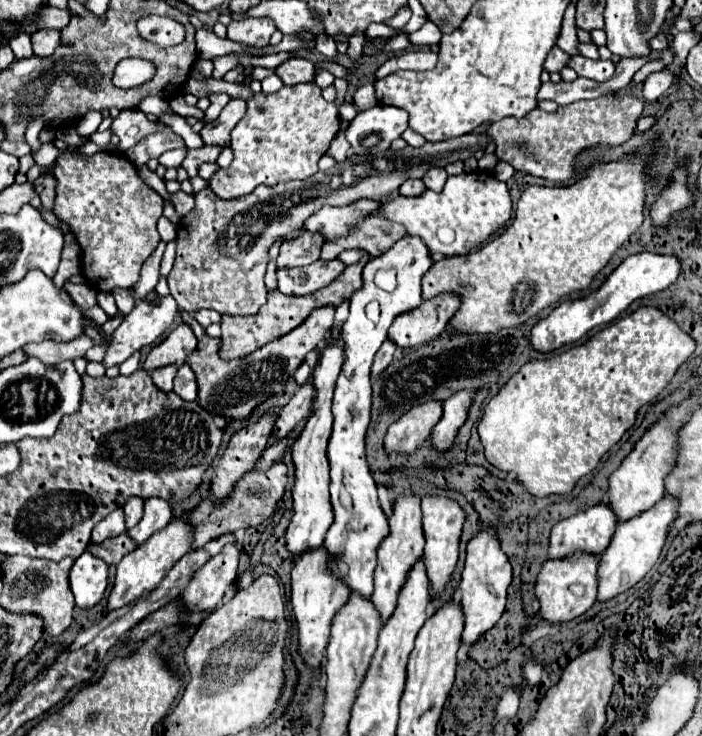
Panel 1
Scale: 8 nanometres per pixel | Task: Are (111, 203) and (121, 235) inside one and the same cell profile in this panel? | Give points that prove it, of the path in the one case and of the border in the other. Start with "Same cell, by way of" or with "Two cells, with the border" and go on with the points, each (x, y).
Same cell, by way of (114, 218), (126, 222)

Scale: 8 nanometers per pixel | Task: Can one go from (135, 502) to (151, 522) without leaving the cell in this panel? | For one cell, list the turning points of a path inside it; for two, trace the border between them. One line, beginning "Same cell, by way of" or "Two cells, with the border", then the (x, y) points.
Two cells, with the border (127, 532), (130, 529), (133, 529), (140, 522), (140, 519), (142, 519), (144, 514), (144, 500)

